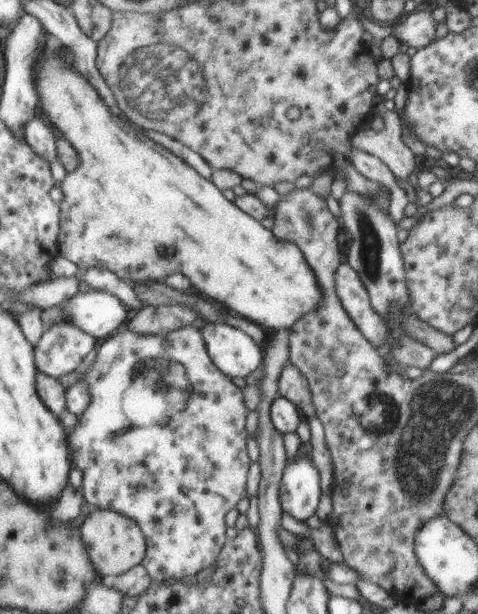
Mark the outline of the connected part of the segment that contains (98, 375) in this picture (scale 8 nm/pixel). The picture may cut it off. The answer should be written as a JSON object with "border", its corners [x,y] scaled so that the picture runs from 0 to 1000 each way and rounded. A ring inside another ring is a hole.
{"border":[[[400,531],[362,537],[349,546],[289,544],[262,533],[218,555],[203,572],[197,590],[176,601],[176,606],[178,617],[184,621],[188,630],[190,656],[163,679],[165,689],[157,694],[153,705],[142,707],[140,728],[146,730],[153,762],[172,770],[169,801],[176,805],[178,816],[197,827],[247,832],[282,847],[297,858],[310,884],[305,909],[297,914],[297,919],[316,935],[320,946],[404,943],[416,930],[425,930],[425,927],[433,927],[441,920],[452,920],[458,902],[464,901],[473,881],[481,873],[481,868],[475,865],[471,842],[475,842],[475,836],[483,832],[483,827],[496,826],[500,813],[519,809],[517,770],[521,770],[521,761],[525,761],[525,735],[517,735],[513,682],[517,682],[517,673],[525,673],[527,669],[521,669],[513,663],[508,625],[504,621],[496,621],[494,616],[479,617],[462,601],[454,601],[448,586],[441,585],[423,539],[412,536],[412,533]],[[287,640],[291,640],[291,650],[312,650],[312,640],[316,640],[312,660],[341,660],[341,669],[333,669],[333,676],[308,676],[308,682],[291,682],[291,689],[299,689],[299,695],[308,695],[308,689],[316,689],[320,699],[291,699],[287,686],[278,682],[278,679],[287,679],[287,663],[291,663]]]}

